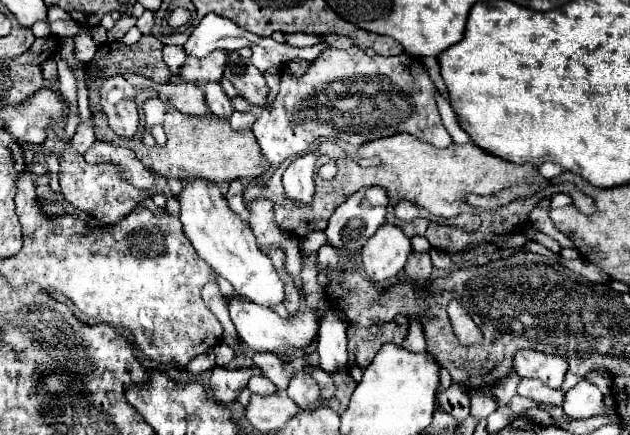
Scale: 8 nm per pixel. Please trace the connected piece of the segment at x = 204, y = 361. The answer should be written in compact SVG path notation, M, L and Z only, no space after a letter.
M213 352L195 356L195 358L187 364L187 368L189 368L191 372L203 372L203 370L209 370L209 368L213 368L213 366L215 366L215 354L213 354Z

